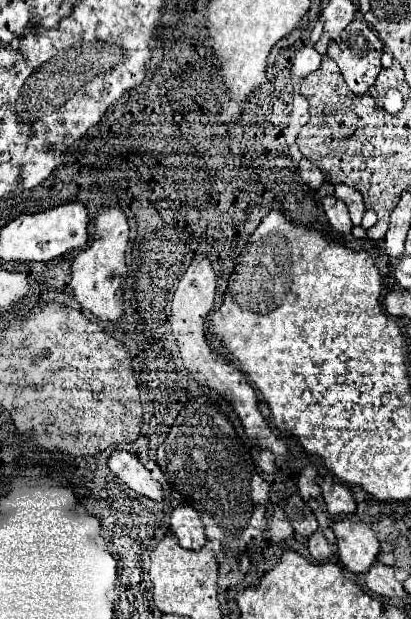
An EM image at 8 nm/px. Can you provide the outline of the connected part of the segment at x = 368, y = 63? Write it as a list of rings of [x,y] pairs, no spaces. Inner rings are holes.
[[[361,18],[353,20],[353,22],[343,30],[341,42],[339,42],[339,44],[333,44],[327,54],[335,60],[335,64],[339,66],[339,70],[341,70],[341,74],[343,74],[349,90],[351,90],[353,94],[357,94],[357,96],[361,96],[363,92],[367,92],[369,86],[375,82],[377,74],[381,72],[383,44],[381,44],[381,40],[377,38],[377,34],[373,34],[373,28],[371,28],[365,20],[361,20]]]

